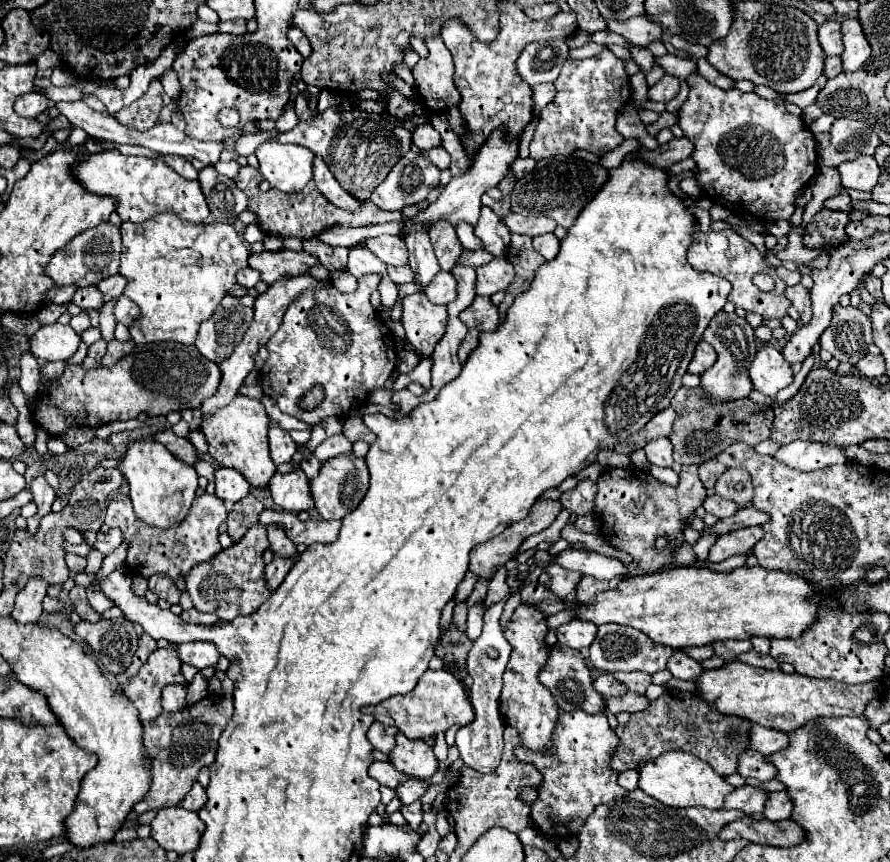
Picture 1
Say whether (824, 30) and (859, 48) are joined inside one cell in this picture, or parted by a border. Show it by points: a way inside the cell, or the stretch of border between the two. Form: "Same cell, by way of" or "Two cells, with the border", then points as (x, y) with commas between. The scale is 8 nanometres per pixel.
Two cells, with the border (839, 56), (843, 52), (841, 20)

